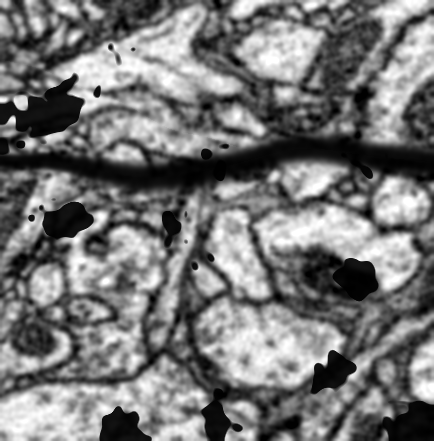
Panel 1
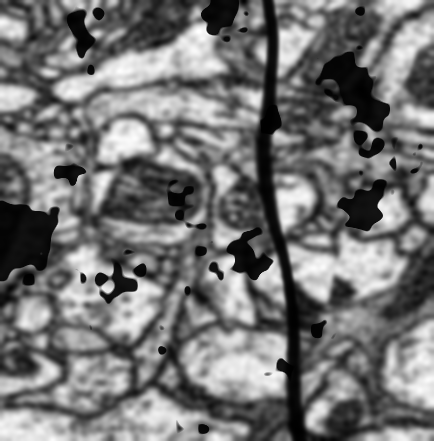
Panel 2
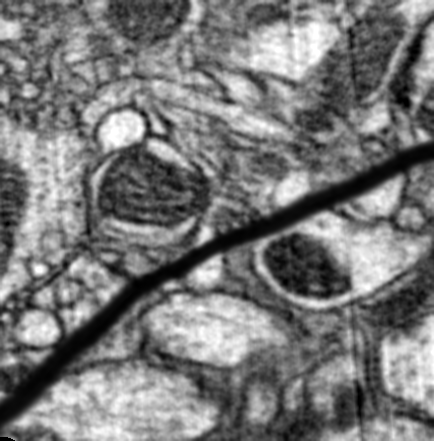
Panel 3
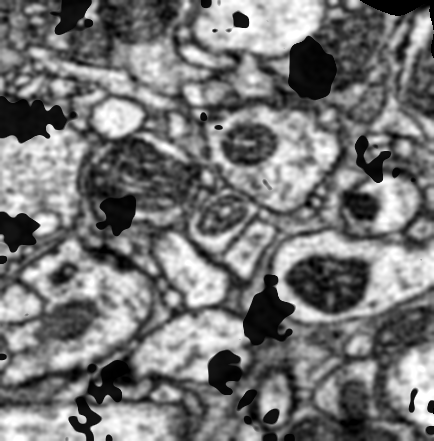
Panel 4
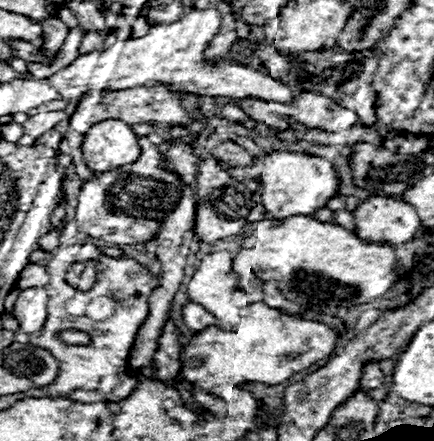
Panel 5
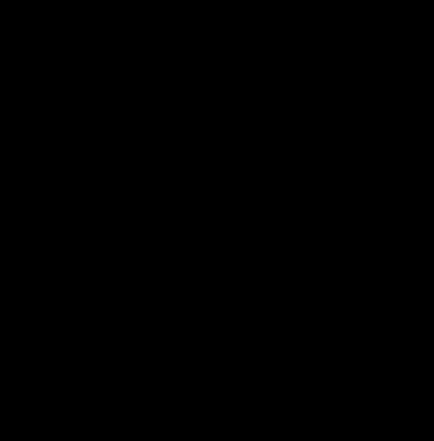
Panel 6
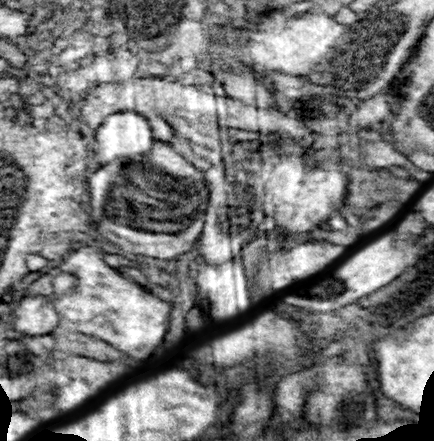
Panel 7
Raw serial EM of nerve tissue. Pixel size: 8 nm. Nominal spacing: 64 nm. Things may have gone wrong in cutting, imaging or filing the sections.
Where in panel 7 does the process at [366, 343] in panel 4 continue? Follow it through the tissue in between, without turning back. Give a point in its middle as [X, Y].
[357, 350]

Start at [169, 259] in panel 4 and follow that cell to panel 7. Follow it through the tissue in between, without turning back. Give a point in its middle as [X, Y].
[224, 293]

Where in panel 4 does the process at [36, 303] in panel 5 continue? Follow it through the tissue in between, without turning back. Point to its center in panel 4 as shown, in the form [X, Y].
[18, 304]

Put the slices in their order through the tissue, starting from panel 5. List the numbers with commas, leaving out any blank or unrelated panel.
5, 1, 2, 7, 3, 4

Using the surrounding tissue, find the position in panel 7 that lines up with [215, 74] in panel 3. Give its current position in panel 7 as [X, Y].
[214, 71]

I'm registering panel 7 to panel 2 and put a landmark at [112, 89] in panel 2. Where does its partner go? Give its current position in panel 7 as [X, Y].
[109, 84]

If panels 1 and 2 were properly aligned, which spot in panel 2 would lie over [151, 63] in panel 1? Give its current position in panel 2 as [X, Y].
[177, 63]

